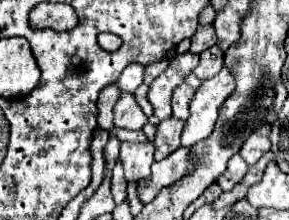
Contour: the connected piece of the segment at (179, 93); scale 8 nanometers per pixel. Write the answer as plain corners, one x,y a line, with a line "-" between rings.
182,83
174,89
174,95
172,95
172,111
174,111
174,117
176,119
182,119
186,121
188,119
188,113
190,113
190,101
194,97
196,89

